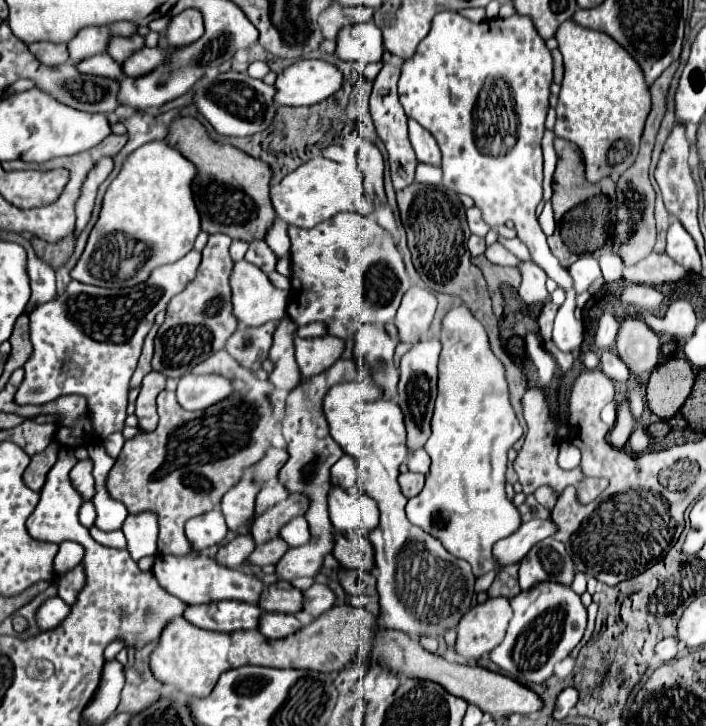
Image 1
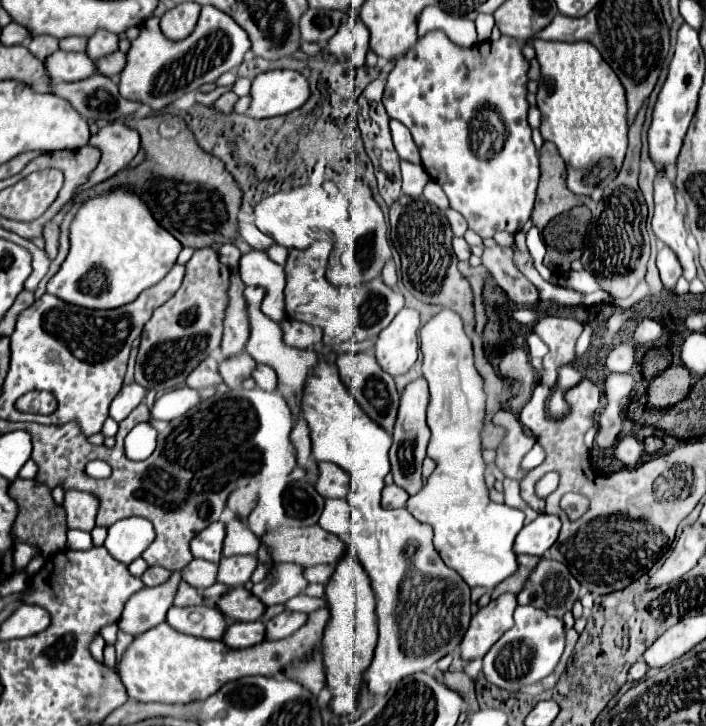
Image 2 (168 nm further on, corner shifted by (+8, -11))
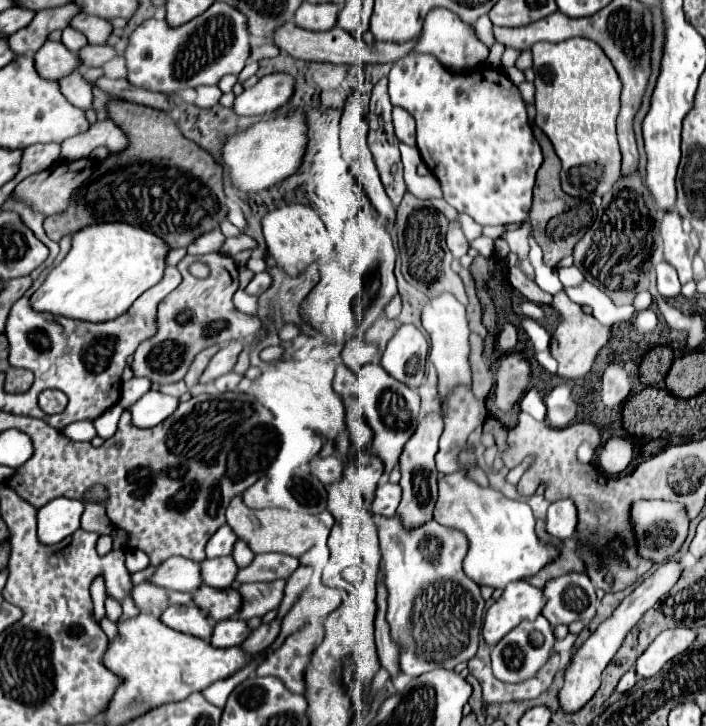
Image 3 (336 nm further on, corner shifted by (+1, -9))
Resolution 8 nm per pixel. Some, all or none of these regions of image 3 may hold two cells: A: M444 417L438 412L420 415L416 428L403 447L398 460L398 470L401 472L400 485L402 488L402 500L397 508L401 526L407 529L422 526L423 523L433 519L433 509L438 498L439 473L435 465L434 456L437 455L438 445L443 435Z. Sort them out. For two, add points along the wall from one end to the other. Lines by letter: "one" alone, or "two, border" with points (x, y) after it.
A: one

